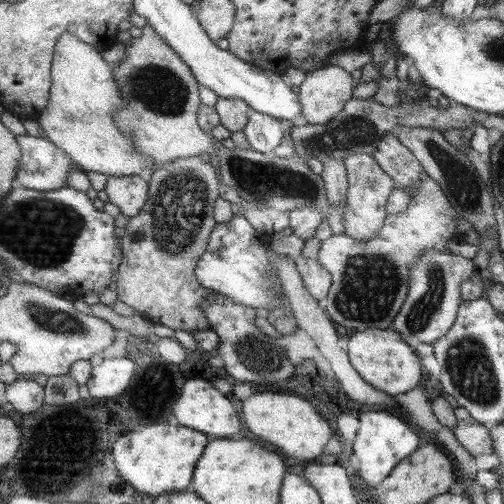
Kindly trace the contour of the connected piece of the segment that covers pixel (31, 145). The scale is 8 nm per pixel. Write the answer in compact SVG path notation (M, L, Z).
M19 135L22 158L16 180L25 188L52 191L66 186L70 172L79 170L65 151L46 137Z

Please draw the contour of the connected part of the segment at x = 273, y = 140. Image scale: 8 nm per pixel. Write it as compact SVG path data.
M249 109L246 114L246 123L242 126L241 132L245 135L251 150L267 154L280 144L283 124L281 120Z

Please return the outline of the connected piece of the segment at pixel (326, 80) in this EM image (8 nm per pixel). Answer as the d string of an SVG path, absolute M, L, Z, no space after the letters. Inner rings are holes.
M325 66L305 74L298 98L307 123L324 125L337 116L349 98L355 82L340 66Z

